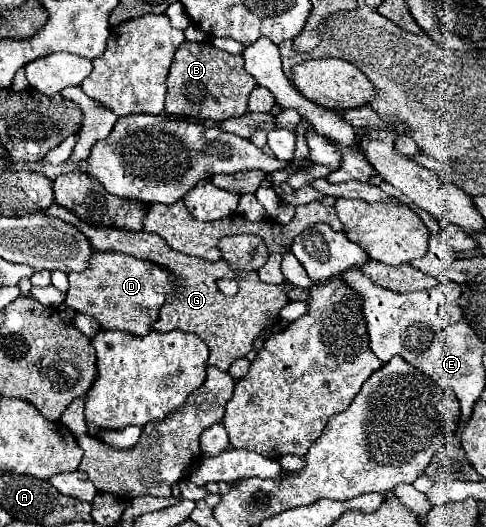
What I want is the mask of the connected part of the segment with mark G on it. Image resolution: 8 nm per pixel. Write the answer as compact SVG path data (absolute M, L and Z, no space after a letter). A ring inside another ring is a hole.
M52 203L48 209L42 209L46 215L54 215L64 219L66 223L76 225L92 243L94 249L98 251L114 251L114 253L124 253L132 255L136 259L146 259L162 269L166 269L174 277L174 293L170 293L160 309L160 321L154 323L154 329L158 331L172 331L172 329L182 329L182 331L194 331L196 335L202 337L202 341L210 349L208 365L214 365L222 371L228 371L230 365L246 357L252 341L262 333L264 327L274 325L278 321L278 311L288 303L286 297L286 285L268 285L262 283L258 273L246 273L242 277L234 275L232 269L228 269L226 261L204 261L200 257L190 257L186 253L174 251L162 241L160 235L156 233L146 233L146 231L128 231L128 229L116 229L116 227L94 227L86 225L82 219L78 219L70 209ZM220 279L236 279L240 285L238 293L234 297L228 297L220 293L218 281Z

